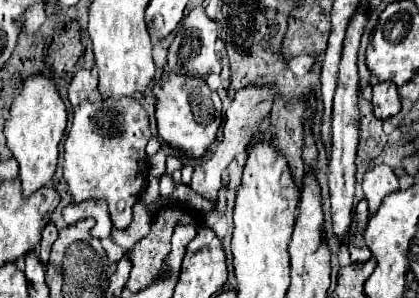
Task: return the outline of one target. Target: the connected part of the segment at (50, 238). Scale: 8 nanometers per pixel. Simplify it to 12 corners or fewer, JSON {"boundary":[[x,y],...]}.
{"boundary":[[49,223],[43,229],[39,259],[43,265],[49,261],[51,245],[57,239],[57,227]]}

